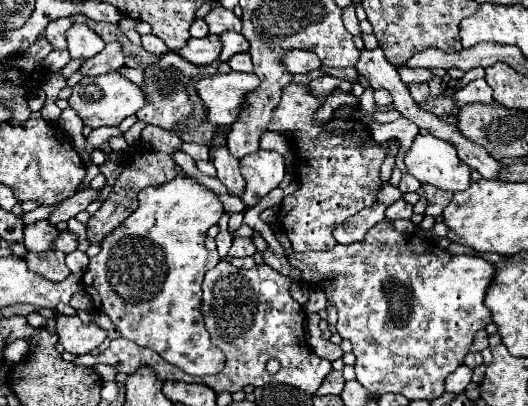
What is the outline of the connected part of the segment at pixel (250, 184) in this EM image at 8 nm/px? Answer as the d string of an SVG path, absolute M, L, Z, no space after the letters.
M258 150L240 160L240 172L246 180L246 192L242 202L252 208L266 196L272 188L276 188L284 178L284 158L278 152Z

